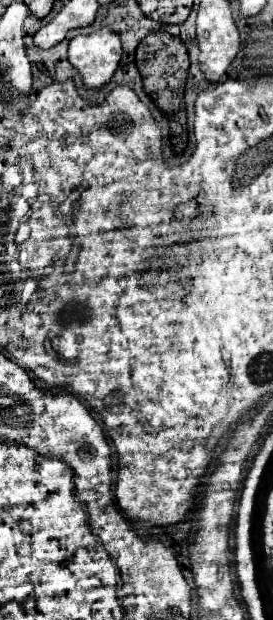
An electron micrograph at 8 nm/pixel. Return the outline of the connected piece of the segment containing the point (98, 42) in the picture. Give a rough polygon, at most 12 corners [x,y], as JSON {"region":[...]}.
{"region":[[97,29],[69,41],[69,61],[87,87],[103,87],[119,65],[119,35]]}

